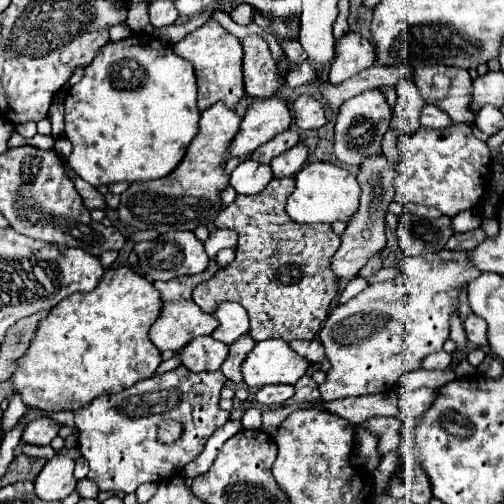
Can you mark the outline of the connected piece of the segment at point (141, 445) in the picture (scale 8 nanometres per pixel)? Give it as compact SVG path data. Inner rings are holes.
M178 367L138 381L132 389L104 393L104 397L96 397L92 405L78 409L74 413L78 449L90 463L86 477L94 481L100 491L120 489L124 493L134 493L142 483L160 483L182 473L184 465L202 453L210 435L230 419L230 413L218 405L224 383L226 377L222 371L192 373L186 367ZM164 419L174 419L184 425L184 435L172 445L156 439L156 429Z

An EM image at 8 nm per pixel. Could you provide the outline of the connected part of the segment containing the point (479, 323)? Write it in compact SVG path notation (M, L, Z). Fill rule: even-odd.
M468 317L464 321L464 329L466 329L466 337L470 343L484 347L488 343L488 335L486 335L486 323L480 317Z

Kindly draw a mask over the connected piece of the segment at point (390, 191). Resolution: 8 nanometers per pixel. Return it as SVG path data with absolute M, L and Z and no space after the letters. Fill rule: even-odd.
M368 157L362 165L360 165L360 175L358 175L358 183L362 187L362 195L360 195L360 209L358 213L352 217L352 221L346 227L346 233L342 235L342 243L340 249L336 251L334 259L332 259L332 269L338 277L350 279L354 277L372 255L376 255L384 245L386 245L386 235L384 235L384 215L388 213L388 205L394 201L394 187L392 181L396 177L396 169L392 167L392 163L384 157Z

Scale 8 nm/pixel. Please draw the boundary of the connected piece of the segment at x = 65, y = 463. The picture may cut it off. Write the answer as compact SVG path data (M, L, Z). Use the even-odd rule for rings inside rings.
M64 455L52 457L36 477L34 487L42 501L66 499L76 489L74 459Z

